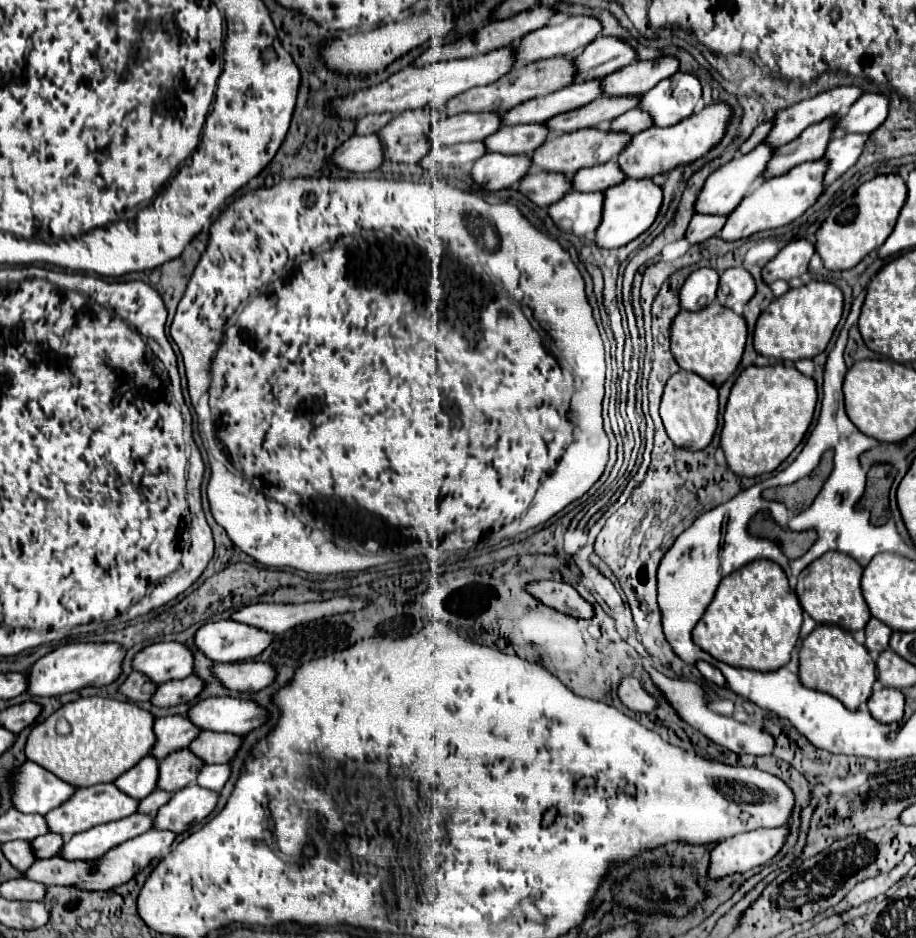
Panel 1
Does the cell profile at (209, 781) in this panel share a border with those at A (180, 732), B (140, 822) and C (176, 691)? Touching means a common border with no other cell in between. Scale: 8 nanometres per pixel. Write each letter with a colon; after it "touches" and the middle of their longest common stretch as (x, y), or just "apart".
A: apart
B: apart
C: apart

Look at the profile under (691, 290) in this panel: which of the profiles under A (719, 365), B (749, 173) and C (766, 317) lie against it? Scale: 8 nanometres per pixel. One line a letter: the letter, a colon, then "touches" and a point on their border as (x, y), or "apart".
A: touches (699, 309)
B: apart
C: apart

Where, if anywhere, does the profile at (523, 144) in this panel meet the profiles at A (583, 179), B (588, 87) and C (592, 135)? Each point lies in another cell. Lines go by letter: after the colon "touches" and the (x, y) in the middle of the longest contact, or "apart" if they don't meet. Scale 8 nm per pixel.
A: apart
B: touches (522, 123)
C: touches (540, 146)

